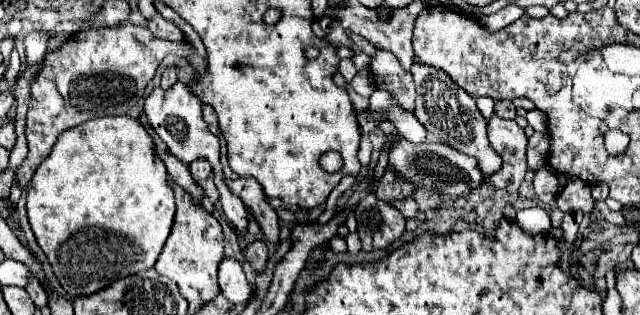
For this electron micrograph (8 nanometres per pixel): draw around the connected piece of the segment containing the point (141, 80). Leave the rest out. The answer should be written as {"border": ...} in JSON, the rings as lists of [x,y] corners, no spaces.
{"border":[[[123,23],[123,25],[119,25],[119,27],[101,27],[101,29],[83,29],[83,31],[79,31],[79,33],[75,33],[73,37],[69,37],[61,47],[59,47],[59,51],[57,53],[51,53],[51,55],[47,55],[47,59],[45,59],[45,63],[43,63],[43,69],[41,69],[41,73],[35,77],[35,83],[31,85],[31,99],[33,99],[33,103],[29,105],[29,113],[27,113],[27,127],[25,127],[25,133],[27,133],[27,143],[29,143],[29,155],[27,155],[27,159],[23,161],[23,165],[17,169],[17,179],[21,181],[21,187],[27,187],[29,185],[29,181],[33,179],[33,175],[35,175],[35,171],[37,171],[37,167],[47,159],[47,155],[51,153],[51,149],[53,149],[53,145],[57,143],[57,139],[59,139],[59,135],[63,133],[63,131],[67,131],[67,129],[71,129],[71,127],[75,127],[75,125],[81,125],[81,123],[85,123],[85,121],[91,121],[91,119],[97,119],[97,117],[105,117],[105,115],[125,115],[141,97],[143,97],[143,91],[145,91],[145,87],[147,87],[147,83],[153,79],[153,75],[155,75],[155,71],[157,71],[157,67],[159,67],[159,63],[163,61],[163,57],[167,55],[167,53],[175,53],[175,55],[179,55],[179,57],[185,57],[185,59],[189,59],[191,55],[193,55],[193,51],[195,51],[195,47],[191,45],[191,41],[187,41],[187,39],[181,39],[181,41],[165,41],[165,39],[159,39],[159,37],[155,37],[147,27],[137,27],[137,25],[131,25],[131,23]]]}

